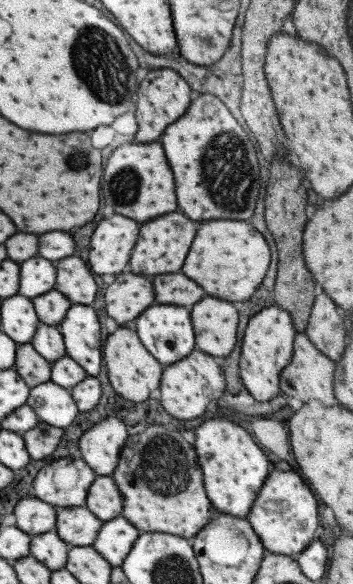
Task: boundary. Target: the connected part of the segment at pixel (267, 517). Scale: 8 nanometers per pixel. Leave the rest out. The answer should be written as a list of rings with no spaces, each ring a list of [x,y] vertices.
[[[272,470],[262,482],[246,520],[260,538],[266,553],[296,556],[314,539],[314,530],[318,526],[316,500],[298,474]]]

